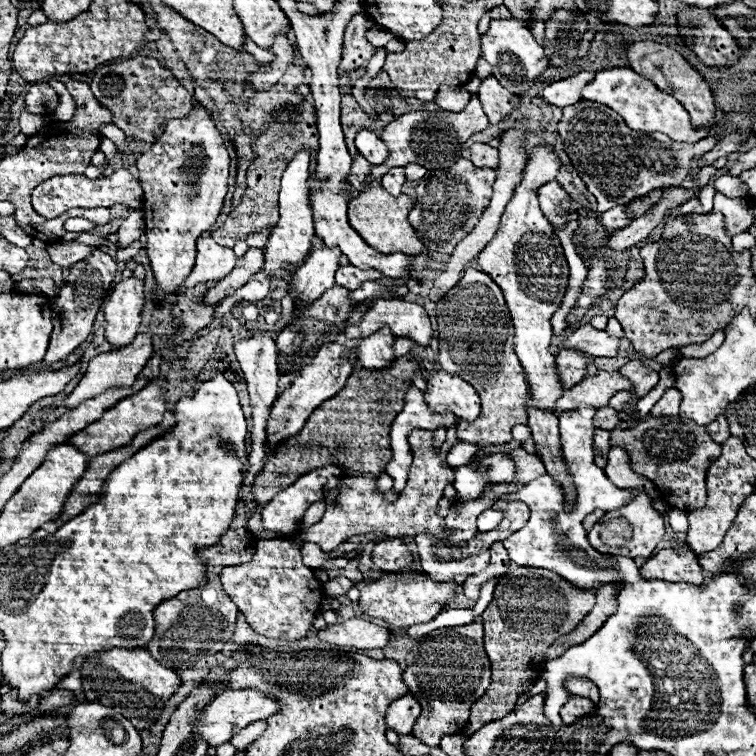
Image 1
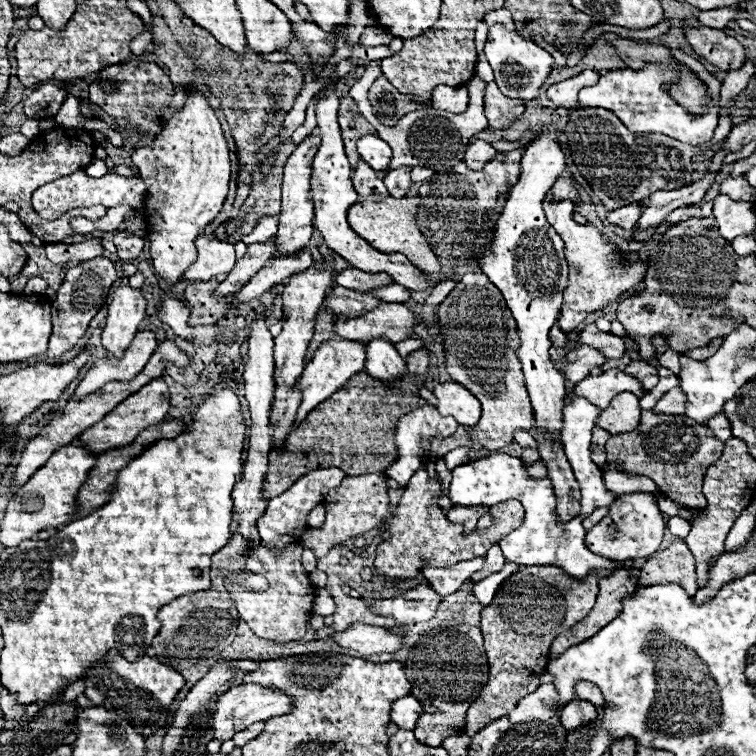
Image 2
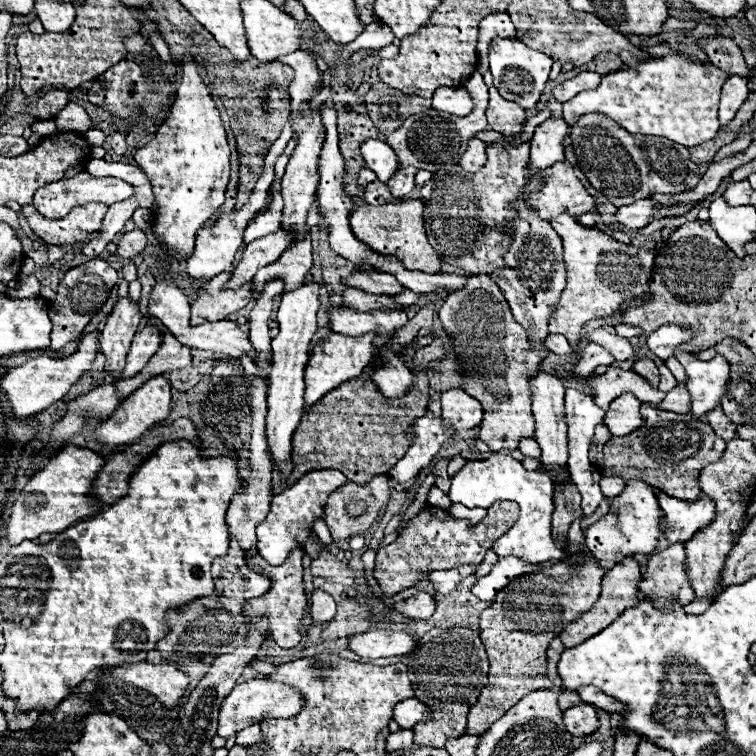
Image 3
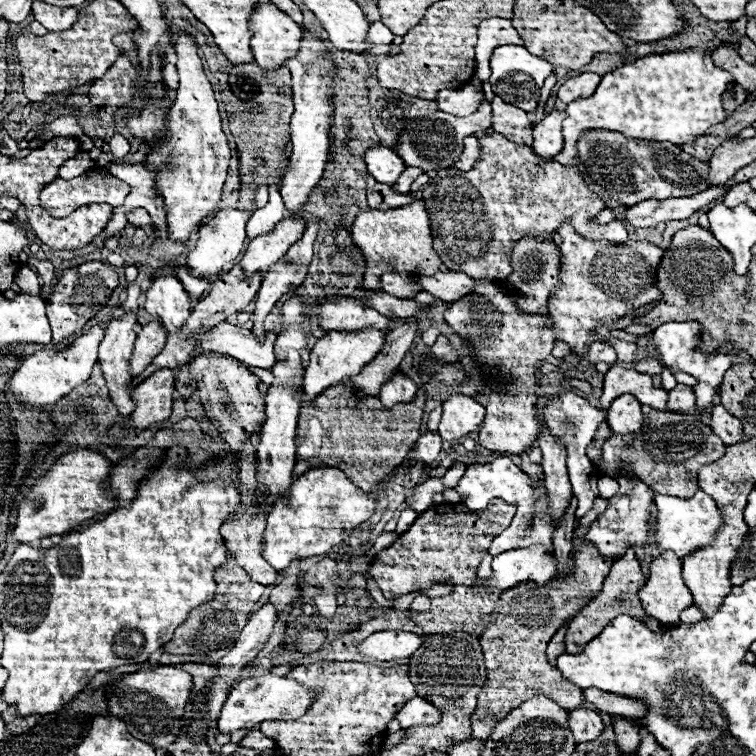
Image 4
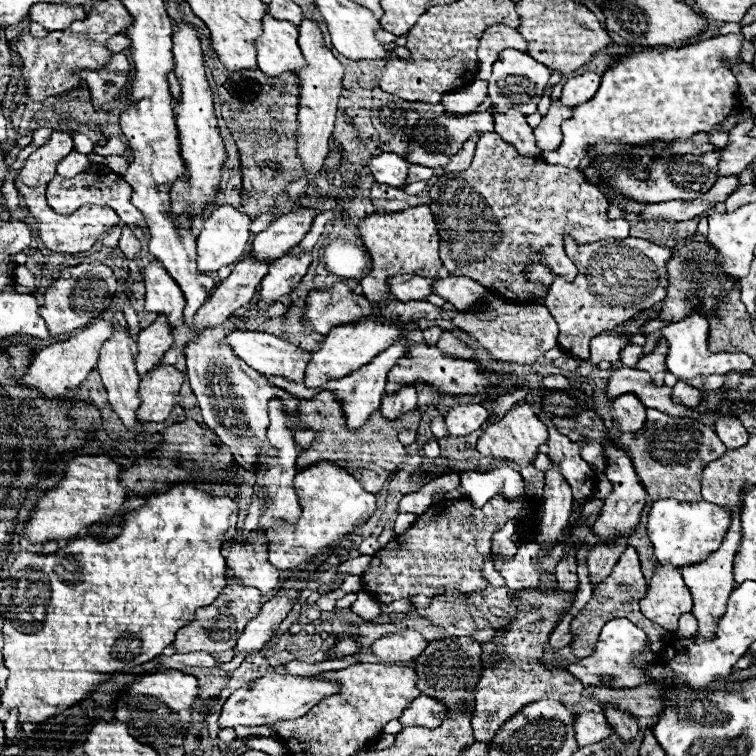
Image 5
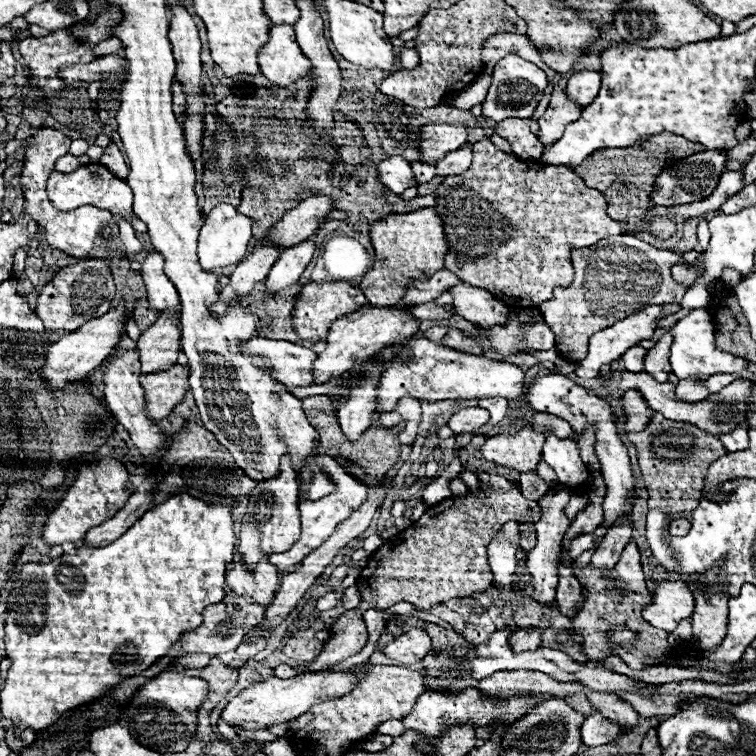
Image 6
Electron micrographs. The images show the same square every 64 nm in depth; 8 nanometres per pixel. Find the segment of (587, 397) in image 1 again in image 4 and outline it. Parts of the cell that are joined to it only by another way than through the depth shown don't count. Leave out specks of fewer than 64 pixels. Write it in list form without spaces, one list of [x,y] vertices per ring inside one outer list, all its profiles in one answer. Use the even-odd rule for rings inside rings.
[[[610,366],[604,378],[600,404],[608,410],[612,400],[616,400],[622,394],[634,394],[640,404],[670,412],[670,408],[666,406],[668,392],[664,388],[654,388],[650,376],[644,376],[642,372],[636,372],[634,368]]]

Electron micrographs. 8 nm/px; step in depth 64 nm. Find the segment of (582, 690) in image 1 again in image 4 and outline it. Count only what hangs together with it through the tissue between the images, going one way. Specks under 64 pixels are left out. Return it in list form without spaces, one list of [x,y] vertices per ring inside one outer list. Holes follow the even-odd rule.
[[[586,688],[584,690],[584,700],[592,702],[598,710],[612,714],[612,716],[624,716],[624,718],[642,718],[648,714],[648,706],[630,696],[618,696],[612,692],[604,692],[598,688]]]

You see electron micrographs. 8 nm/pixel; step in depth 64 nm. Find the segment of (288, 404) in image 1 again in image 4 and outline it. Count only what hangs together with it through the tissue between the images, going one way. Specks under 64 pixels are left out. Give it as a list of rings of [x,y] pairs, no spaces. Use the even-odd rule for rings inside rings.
[[[364,328],[360,332],[332,330],[324,338],[320,338],[310,352],[310,360],[308,360],[308,366],[306,366],[306,372],[304,372],[306,400],[314,400],[326,388],[330,388],[330,386],[334,386],[342,380],[348,380],[350,376],[356,376],[368,362],[372,362],[376,358],[380,348],[384,346],[388,332],[390,332],[390,328],[386,328],[386,330]]]

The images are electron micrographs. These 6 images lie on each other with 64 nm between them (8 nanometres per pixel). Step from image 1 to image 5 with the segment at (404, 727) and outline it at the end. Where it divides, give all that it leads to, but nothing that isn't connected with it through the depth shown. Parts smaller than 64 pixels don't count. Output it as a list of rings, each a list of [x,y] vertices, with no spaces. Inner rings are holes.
[[[420,694],[400,716],[404,726],[422,726],[422,728],[436,728],[442,724],[448,706],[434,700],[428,694]]]

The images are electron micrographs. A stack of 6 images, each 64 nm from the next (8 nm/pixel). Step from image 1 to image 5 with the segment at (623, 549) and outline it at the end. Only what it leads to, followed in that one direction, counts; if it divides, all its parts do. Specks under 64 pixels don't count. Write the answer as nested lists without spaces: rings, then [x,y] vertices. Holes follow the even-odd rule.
[[[610,434],[604,436],[602,440],[602,452],[606,458],[606,478],[612,482],[612,492],[608,494],[608,498],[604,500],[604,506],[600,510],[600,518],[596,520],[596,524],[592,526],[592,532],[600,538],[600,540],[614,540],[616,536],[630,536],[640,520],[640,512],[644,508],[644,498],[646,492],[632,468],[630,458],[626,456],[626,452],[616,446],[610,438]]]

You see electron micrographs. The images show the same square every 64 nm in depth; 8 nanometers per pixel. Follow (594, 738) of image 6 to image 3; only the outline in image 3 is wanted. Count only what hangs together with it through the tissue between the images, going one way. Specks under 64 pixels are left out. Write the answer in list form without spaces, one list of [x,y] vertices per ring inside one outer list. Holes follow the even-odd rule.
[[[578,704],[578,706],[564,710],[564,724],[566,724],[568,732],[580,740],[594,734],[600,726],[596,710],[590,704]]]

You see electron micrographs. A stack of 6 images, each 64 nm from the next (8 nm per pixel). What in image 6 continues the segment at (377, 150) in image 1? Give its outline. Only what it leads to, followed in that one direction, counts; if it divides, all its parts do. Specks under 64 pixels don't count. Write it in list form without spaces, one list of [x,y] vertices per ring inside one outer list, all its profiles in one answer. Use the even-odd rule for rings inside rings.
[[[390,156],[382,160],[378,164],[378,172],[380,172],[380,180],[384,182],[384,186],[390,188],[394,194],[402,194],[408,188],[418,186],[410,162],[404,160],[402,156]]]

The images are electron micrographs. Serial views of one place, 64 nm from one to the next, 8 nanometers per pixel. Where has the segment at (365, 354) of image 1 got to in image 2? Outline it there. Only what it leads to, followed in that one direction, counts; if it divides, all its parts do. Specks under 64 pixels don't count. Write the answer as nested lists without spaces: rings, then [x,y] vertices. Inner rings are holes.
[[[384,338],[370,340],[366,344],[366,354],[368,354],[366,372],[372,378],[388,384],[390,388],[394,388],[404,378],[406,362],[404,362],[404,358],[398,356],[398,352],[390,340],[384,340]]]

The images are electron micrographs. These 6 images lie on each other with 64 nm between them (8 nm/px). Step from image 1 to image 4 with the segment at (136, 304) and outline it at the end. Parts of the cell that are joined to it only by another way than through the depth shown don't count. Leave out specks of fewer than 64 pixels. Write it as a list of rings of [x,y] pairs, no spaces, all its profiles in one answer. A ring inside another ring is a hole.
[[[124,314],[122,320],[108,322],[106,336],[98,352],[98,362],[110,390],[110,400],[122,416],[130,416],[134,408],[132,388],[128,388],[128,384],[134,380],[128,372],[128,360],[132,358],[132,348],[136,340],[134,326],[136,318],[130,314]]]

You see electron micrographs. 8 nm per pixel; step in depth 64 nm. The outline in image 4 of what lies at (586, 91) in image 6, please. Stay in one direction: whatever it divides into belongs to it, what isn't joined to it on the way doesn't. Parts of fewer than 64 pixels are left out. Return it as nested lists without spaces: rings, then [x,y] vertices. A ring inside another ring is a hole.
[[[584,72],[584,74],[578,74],[570,80],[566,80],[556,96],[558,96],[558,102],[562,104],[570,104],[572,100],[578,100],[578,98],[588,98],[594,94],[594,90],[598,88],[600,84],[600,76],[594,74],[594,72]]]

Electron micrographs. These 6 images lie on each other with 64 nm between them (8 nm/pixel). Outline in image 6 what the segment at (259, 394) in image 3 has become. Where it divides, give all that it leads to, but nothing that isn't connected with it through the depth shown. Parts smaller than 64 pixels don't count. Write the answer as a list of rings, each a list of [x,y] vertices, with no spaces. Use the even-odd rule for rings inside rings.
[[[266,558],[256,566],[254,572],[248,572],[240,562],[232,562],[226,574],[226,582],[232,592],[248,596],[254,604],[268,608],[278,588],[278,570]]]

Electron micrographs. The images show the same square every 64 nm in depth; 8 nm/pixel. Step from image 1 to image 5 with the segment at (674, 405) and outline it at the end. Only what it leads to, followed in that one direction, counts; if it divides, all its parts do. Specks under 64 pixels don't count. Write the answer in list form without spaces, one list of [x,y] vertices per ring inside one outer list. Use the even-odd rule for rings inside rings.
[[[678,380],[678,384],[674,386],[674,392],[672,392],[672,400],[678,404],[684,404],[688,408],[698,406],[702,402],[702,396],[704,396],[702,390],[686,384],[684,380]]]

